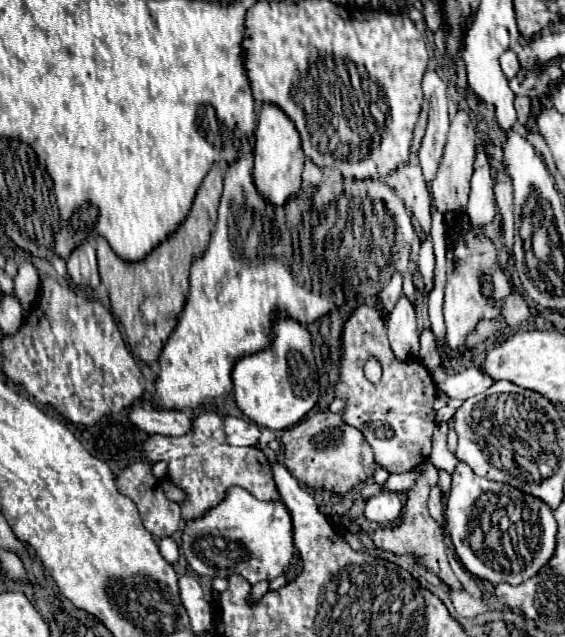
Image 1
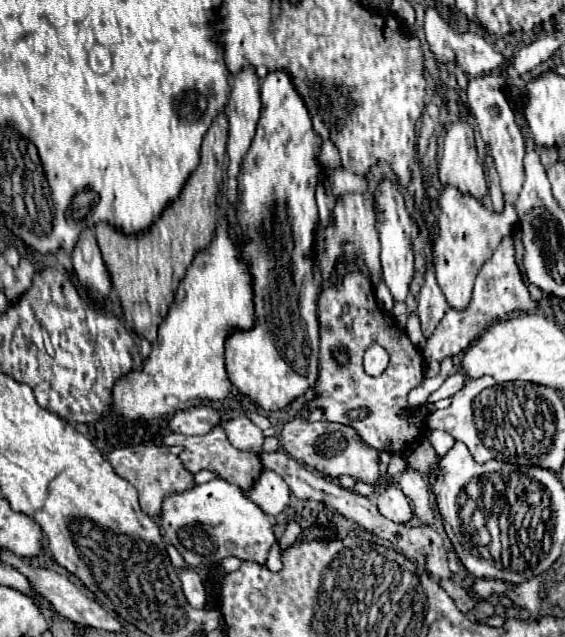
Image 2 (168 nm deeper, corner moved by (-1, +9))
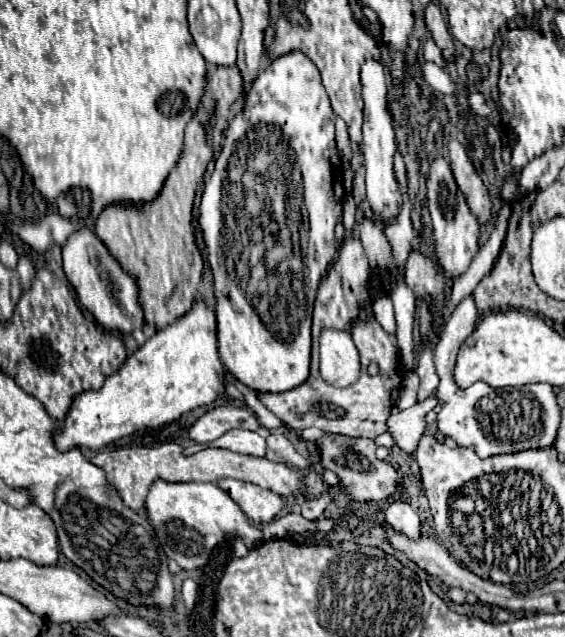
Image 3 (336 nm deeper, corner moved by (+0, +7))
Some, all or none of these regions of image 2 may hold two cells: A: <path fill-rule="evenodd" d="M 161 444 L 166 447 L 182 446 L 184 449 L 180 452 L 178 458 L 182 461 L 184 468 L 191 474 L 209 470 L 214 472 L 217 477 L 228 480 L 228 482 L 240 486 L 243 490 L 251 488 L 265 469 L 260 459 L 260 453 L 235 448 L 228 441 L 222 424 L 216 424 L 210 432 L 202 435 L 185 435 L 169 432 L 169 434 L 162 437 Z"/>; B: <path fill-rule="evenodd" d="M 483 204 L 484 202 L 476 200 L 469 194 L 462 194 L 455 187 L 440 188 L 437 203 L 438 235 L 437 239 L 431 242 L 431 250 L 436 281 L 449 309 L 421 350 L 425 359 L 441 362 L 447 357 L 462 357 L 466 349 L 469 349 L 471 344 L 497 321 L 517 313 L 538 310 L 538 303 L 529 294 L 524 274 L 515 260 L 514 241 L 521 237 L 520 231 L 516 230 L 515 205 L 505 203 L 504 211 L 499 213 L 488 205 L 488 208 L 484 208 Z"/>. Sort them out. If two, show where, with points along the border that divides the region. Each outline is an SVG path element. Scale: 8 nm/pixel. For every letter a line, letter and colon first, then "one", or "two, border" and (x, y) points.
A: one
B: two, border (515, 229), (499, 243), (477, 271), (468, 304), (460, 310), (449, 309)

